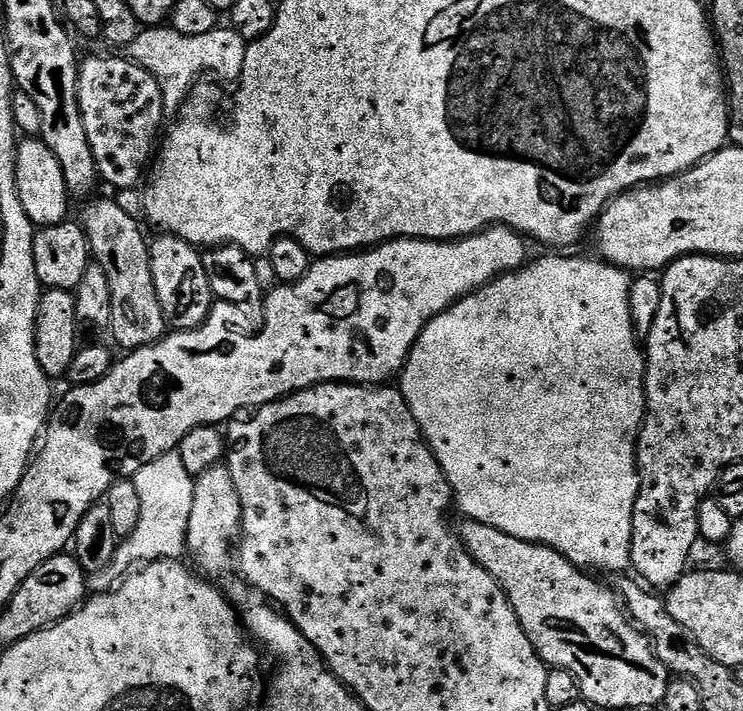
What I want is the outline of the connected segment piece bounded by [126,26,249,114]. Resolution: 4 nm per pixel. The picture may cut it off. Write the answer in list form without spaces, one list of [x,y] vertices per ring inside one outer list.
[[[148,26],[140,31],[138,38],[126,49],[127,59],[142,66],[158,82],[164,95],[164,110],[168,114],[179,113],[180,107],[192,85],[201,79],[203,72],[217,72],[226,79],[235,81],[242,74],[249,41],[242,38],[231,26],[210,30],[210,34],[198,34],[194,38],[178,34],[171,26]]]

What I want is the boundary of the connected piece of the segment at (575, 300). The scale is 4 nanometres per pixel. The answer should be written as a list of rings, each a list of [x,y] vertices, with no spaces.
[[[552,255],[556,256],[533,259],[515,272],[493,280],[470,296],[462,297],[445,312],[435,316],[422,330],[418,342],[414,342],[399,377],[398,387],[418,422],[425,444],[442,466],[448,485],[454,489],[455,507],[461,508],[467,519],[494,526],[494,530],[502,530],[502,534],[522,538],[531,544],[544,544],[547,548],[558,550],[558,554],[581,570],[624,574],[632,568],[634,502],[640,489],[636,446],[644,418],[646,367],[646,352],[631,318],[630,290],[633,277],[625,269],[609,264],[603,258],[587,260],[584,256]]]

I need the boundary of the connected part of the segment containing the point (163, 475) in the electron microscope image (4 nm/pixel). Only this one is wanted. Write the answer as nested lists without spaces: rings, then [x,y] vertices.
[[[179,451],[154,458],[154,462],[138,470],[134,479],[138,498],[142,498],[142,514],[136,529],[121,539],[120,547],[116,549],[117,561],[129,560],[132,566],[143,566],[156,560],[181,559],[188,552],[188,527],[196,482],[182,463]]]

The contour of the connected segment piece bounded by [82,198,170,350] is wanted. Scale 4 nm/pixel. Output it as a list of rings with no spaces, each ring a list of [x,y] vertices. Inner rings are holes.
[[[92,198],[83,205],[82,227],[88,235],[88,246],[95,263],[106,270],[110,282],[110,333],[124,350],[135,350],[156,344],[164,339],[170,325],[158,302],[158,290],[152,273],[148,246],[149,237],[144,237],[135,215],[118,206],[114,198]]]

